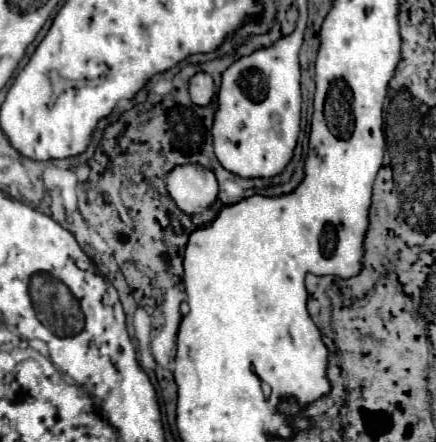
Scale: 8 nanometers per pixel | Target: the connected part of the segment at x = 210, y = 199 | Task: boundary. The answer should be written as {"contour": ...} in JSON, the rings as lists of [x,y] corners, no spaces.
{"contour":[[[199,164],[175,166],[165,174],[165,182],[171,198],[187,214],[211,206],[217,198],[215,174]]]}

